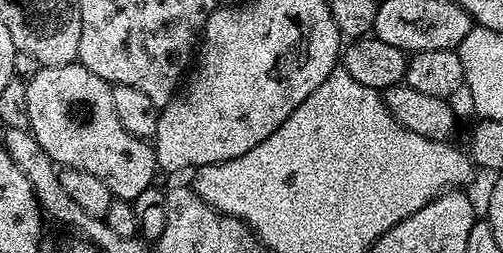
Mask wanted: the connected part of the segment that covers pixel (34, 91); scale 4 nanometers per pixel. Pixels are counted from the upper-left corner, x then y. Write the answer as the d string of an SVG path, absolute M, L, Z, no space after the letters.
M77 61L59 67L39 66L36 77L26 84L28 130L34 134L36 141L40 141L44 153L48 153L48 157L52 157L59 168L84 169L84 173L100 177L100 181L108 185L111 196L132 201L155 182L154 171L159 170L158 158L147 140L137 139L128 133L128 129L124 129L124 125L120 125L120 117L116 117L116 108L112 105L110 88L111 84L96 77L96 73Z

